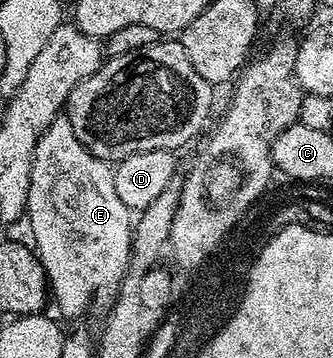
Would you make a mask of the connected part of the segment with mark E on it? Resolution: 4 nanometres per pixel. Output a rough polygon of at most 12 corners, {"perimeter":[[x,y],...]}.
{"perimeter":[[59,115],[26,213],[52,301],[115,296],[132,211]]}

